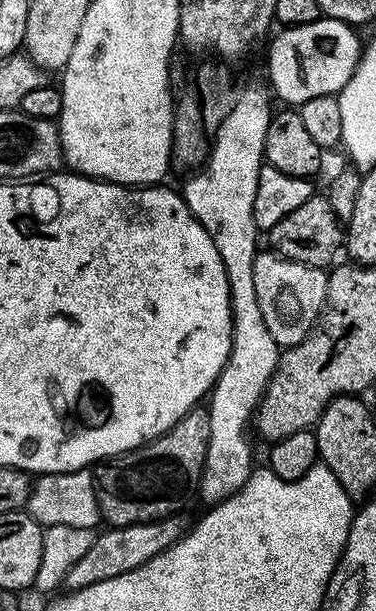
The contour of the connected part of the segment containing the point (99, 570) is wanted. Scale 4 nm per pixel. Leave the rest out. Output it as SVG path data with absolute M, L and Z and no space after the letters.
M171 517L152 523L110 527L103 535L95 534L88 553L84 553L84 557L80 557L80 561L68 569L65 586L70 591L79 591L88 585L96 585L96 581L108 581L108 577L120 577L120 573L132 573L132 569L140 569L140 565L152 561L152 557L164 553L164 549L182 538L184 526L180 520L181 518Z

